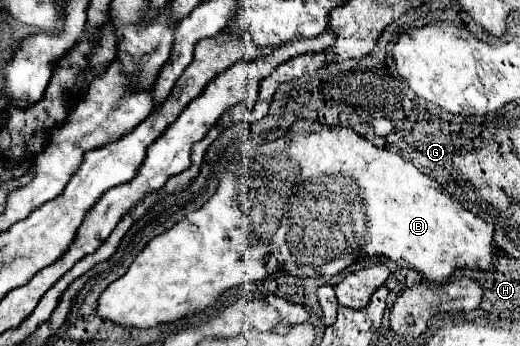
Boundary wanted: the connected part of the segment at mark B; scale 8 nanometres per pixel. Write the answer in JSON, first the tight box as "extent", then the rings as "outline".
{"extent":[97,119,493,327],"outline":[[[299,119],[293,125],[293,135],[291,141],[285,143],[283,147],[273,147],[267,145],[267,149],[263,151],[263,155],[257,161],[259,165],[251,165],[251,169],[247,169],[243,173],[243,181],[237,173],[227,173],[215,195],[197,211],[189,213],[187,217],[183,217],[177,225],[173,225],[169,231],[157,235],[155,239],[151,239],[145,249],[135,257],[135,261],[131,263],[131,267],[127,269],[127,273],[119,279],[115,279],[99,297],[99,307],[97,307],[97,315],[101,319],[109,319],[121,327],[157,327],[161,323],[171,323],[177,321],[189,313],[197,313],[201,309],[205,309],[207,305],[211,305],[225,289],[229,287],[237,287],[249,281],[261,281],[261,279],[269,279],[275,277],[279,273],[289,273],[295,277],[333,277],[339,271],[343,271],[345,267],[357,263],[359,259],[365,257],[375,257],[375,255],[385,255],[391,261],[395,261],[399,267],[405,269],[413,269],[419,271],[427,281],[445,281],[457,267],[479,267],[479,269],[491,269],[491,261],[493,261],[493,225],[483,221],[481,217],[475,217],[469,209],[465,209],[455,197],[451,197],[435,179],[431,179],[429,175],[425,175],[423,171],[419,171],[413,163],[405,161],[401,155],[385,151],[375,147],[371,141],[363,139],[361,135],[357,135],[353,129],[349,127],[323,127],[319,121],[307,121],[307,119]]]}

